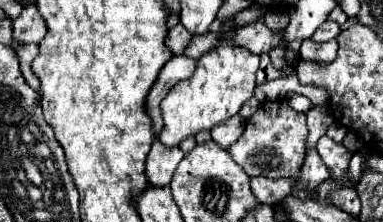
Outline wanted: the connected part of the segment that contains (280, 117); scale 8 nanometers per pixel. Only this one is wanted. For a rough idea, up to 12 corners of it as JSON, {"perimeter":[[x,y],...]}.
{"perimeter":[[268,101],[228,147],[250,177],[300,187],[306,115]]}

